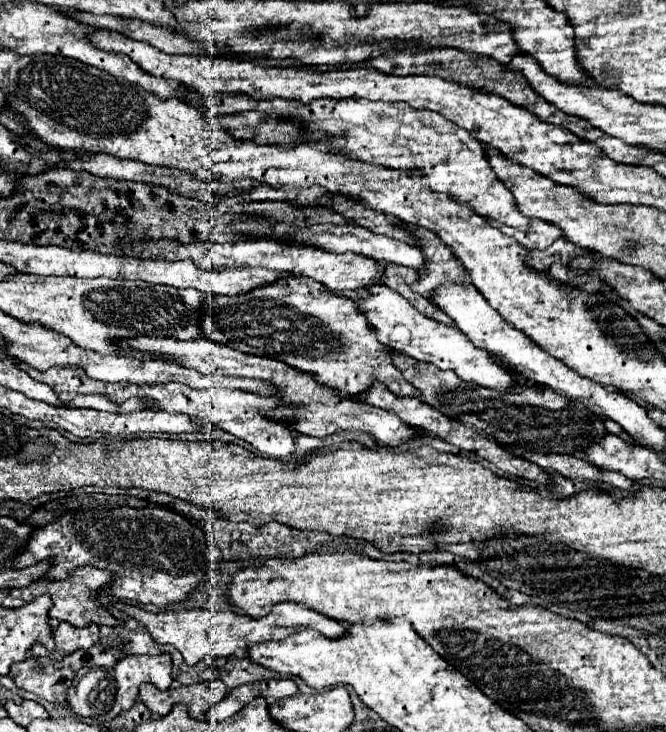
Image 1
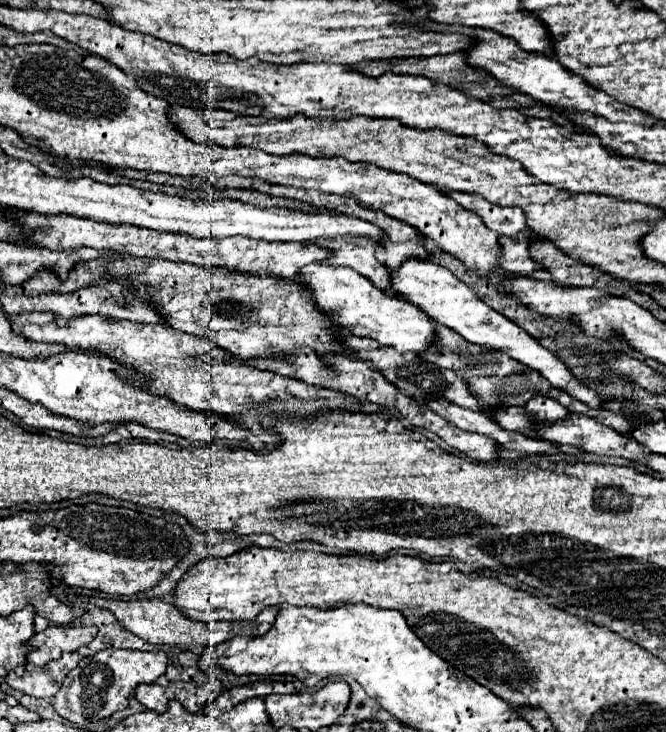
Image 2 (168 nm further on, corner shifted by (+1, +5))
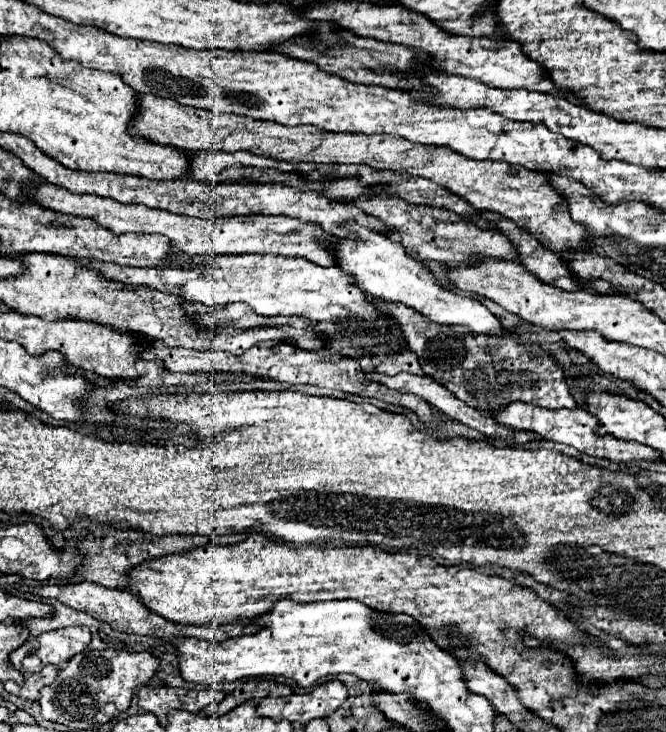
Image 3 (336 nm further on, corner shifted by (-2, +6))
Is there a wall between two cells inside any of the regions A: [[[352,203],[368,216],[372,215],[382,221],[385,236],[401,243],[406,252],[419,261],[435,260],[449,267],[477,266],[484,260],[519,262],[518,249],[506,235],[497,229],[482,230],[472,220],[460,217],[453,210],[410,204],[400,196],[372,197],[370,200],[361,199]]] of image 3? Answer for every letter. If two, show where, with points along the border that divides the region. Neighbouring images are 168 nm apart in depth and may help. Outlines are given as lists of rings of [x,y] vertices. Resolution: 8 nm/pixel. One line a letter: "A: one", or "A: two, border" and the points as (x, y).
A: one

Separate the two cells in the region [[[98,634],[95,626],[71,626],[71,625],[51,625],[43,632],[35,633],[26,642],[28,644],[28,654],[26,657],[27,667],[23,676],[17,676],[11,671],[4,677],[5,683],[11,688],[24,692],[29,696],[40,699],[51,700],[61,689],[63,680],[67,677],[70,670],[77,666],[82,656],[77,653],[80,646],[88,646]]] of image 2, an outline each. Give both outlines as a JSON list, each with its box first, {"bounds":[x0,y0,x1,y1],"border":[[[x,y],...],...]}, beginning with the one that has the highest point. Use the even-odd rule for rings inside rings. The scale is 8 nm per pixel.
[{"bounds":[27,625,98,667],"border":[[[51,625],[43,632],[35,633],[28,644],[27,664],[45,667],[61,655],[75,652],[80,646],[88,646],[98,634],[95,626]]]},{"bounds":[4,651,82,700],"border":[[[77,651],[64,653],[61,659],[54,660],[45,667],[27,665],[23,676],[17,676],[11,671],[7,677],[4,677],[4,680],[11,688],[24,694],[51,700],[61,689],[67,674],[77,666],[81,659],[82,656]]]}]

